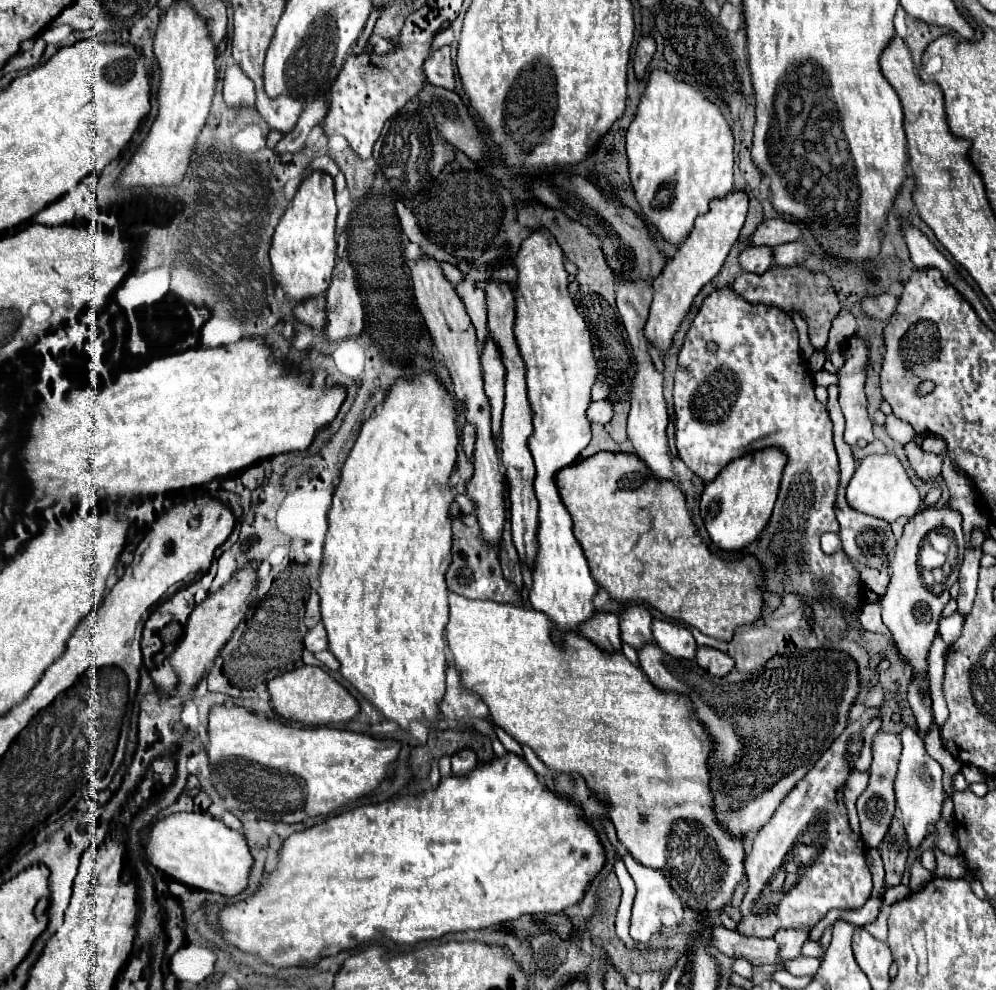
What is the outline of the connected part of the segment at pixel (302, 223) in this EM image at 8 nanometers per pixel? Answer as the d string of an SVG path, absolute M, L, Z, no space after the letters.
M314 170L304 176L276 226L270 260L276 284L296 302L308 296L326 294L336 264L336 202L334 178L330 174Z

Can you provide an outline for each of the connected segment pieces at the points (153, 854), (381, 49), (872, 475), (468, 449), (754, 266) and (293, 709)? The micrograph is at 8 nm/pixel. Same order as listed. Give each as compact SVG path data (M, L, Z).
M208 812L174 814L174 816L158 820L152 826L152 830L150 830L150 844L146 848L146 854L148 854L150 862L156 868L160 868L162 872L172 876L174 880L178 880L178 882L182 882L186 886L198 888L198 890L216 892L216 894L224 894L224 896L236 896L236 894L246 890L248 878L250 878L250 870L252 870L252 864L254 864L254 858L250 854L250 848L246 844L244 834L224 826L224 822L216 820Z
M370 36L368 40L368 46L372 52L376 54L384 54L384 52L390 52L392 50L392 40L384 40L384 38L378 38L378 36Z
M870 454L870 456L866 456L860 462L860 466L856 468L856 472L848 484L846 498L854 510L870 514L870 516L878 516L890 524L900 516L912 518L918 512L920 502L922 502L916 486L910 482L910 478L906 474L904 464L894 454Z
M466 424L462 428L462 444L464 444L464 452L468 458L474 454L474 440L476 440L476 428L472 424Z
M750 246L740 254L740 264L746 272L762 274L772 266L772 248L770 246Z
M300 666L294 668L274 680L268 682L268 692L272 696L274 712L284 718L308 724L308 726L326 726L326 724L342 724L352 720L360 712L358 700L342 686L338 684L328 672L324 672L320 666Z

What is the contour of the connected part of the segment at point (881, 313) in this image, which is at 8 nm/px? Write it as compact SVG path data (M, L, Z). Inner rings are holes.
M880 294L874 298L862 300L862 308L866 310L866 314L880 318L880 320L888 320L894 314L896 306L898 306L898 298L892 294Z

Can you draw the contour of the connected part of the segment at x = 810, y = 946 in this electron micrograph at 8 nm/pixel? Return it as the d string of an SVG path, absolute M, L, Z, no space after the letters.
M808 940L806 946L802 948L802 956L814 956L814 958L824 958L824 948L820 946L820 942Z

